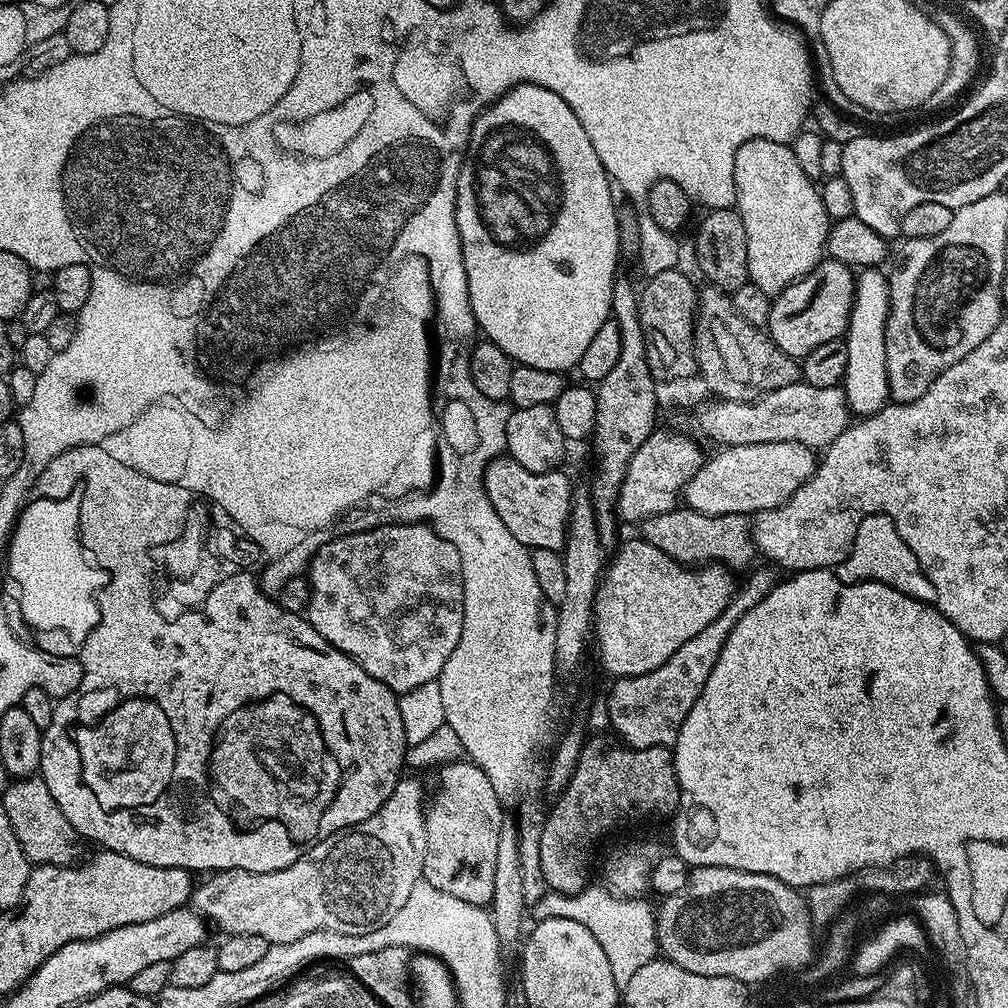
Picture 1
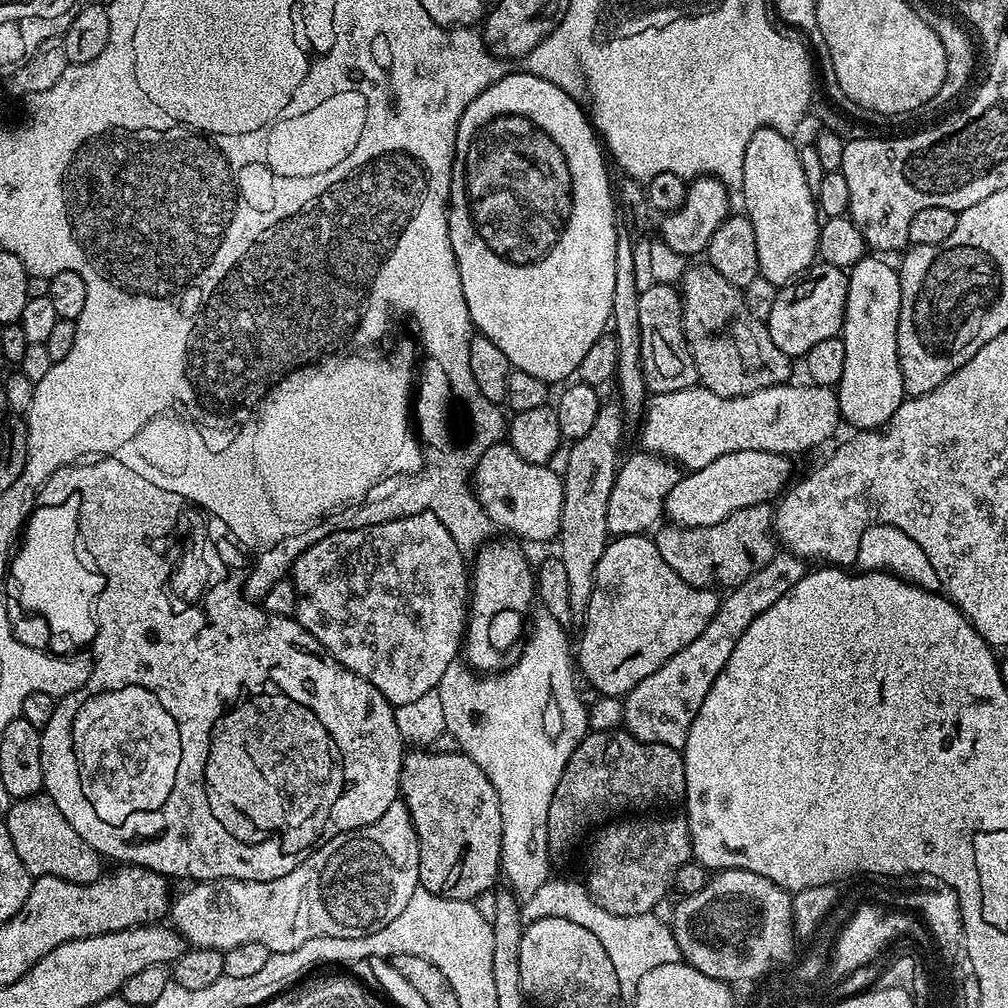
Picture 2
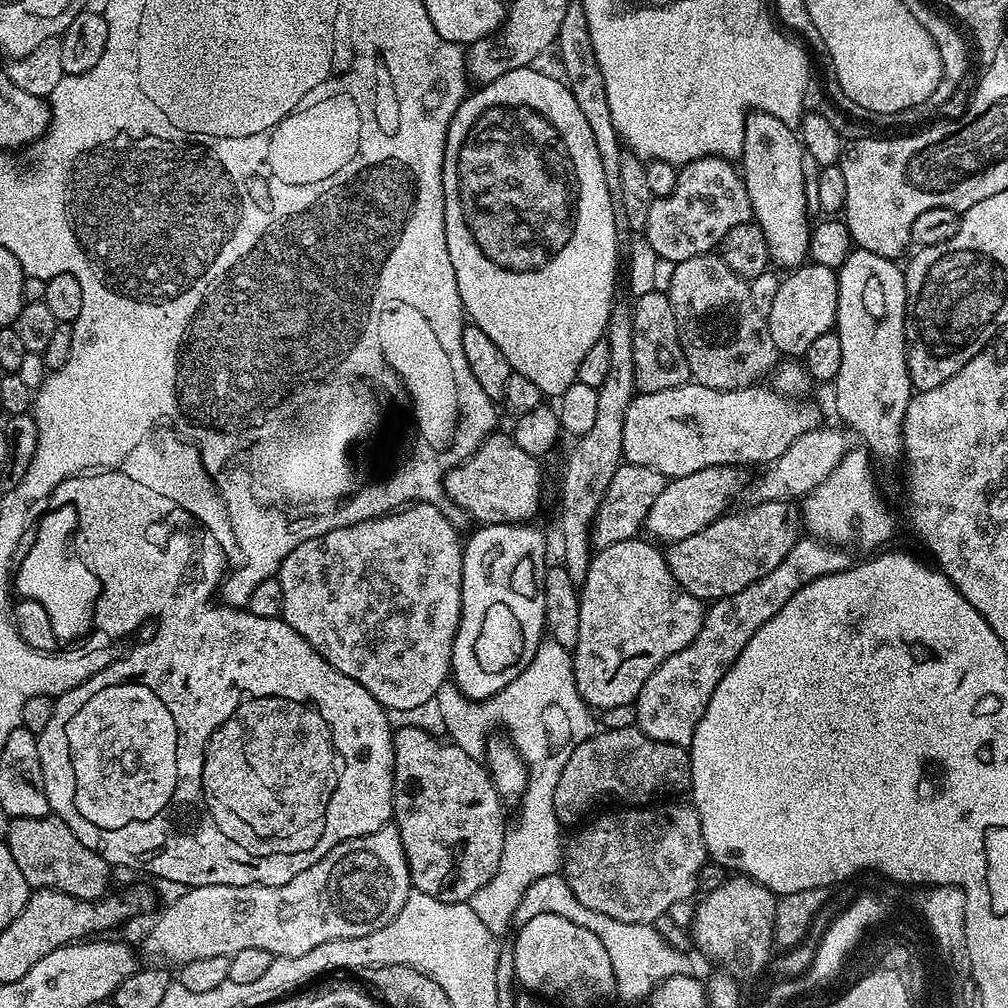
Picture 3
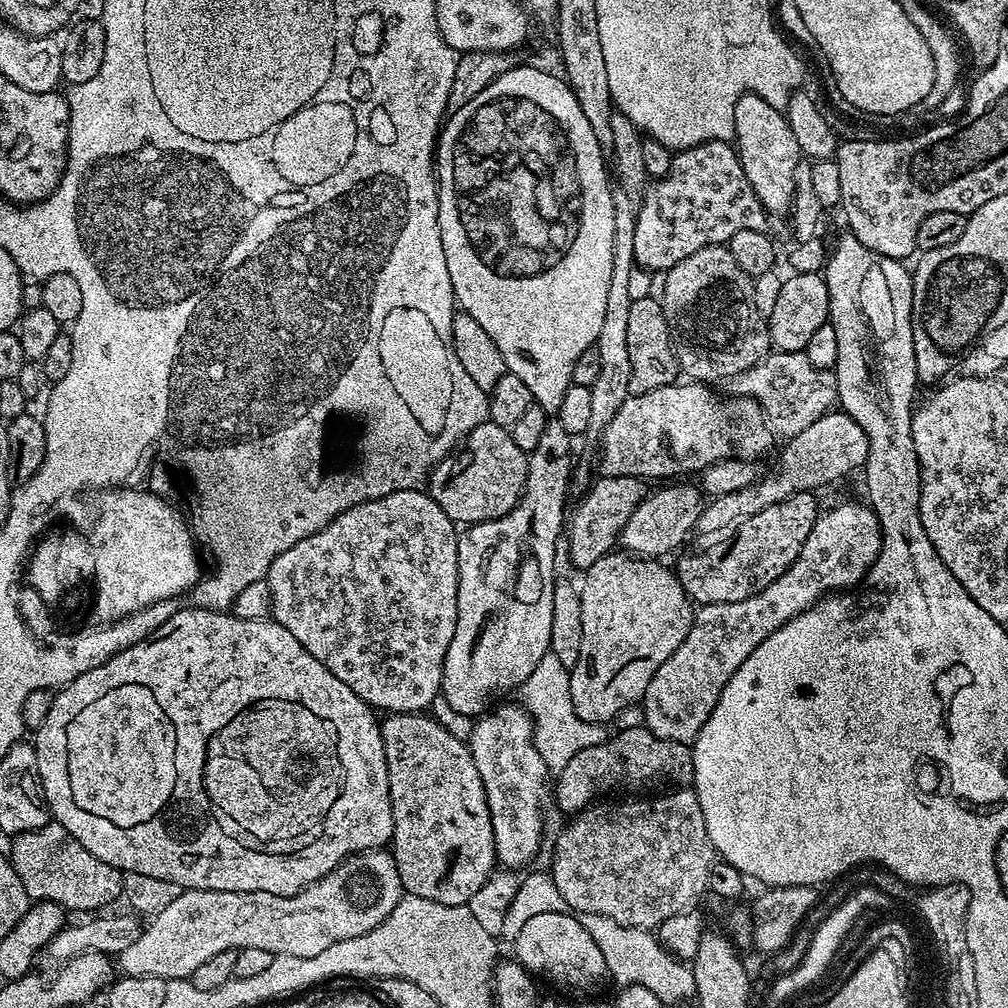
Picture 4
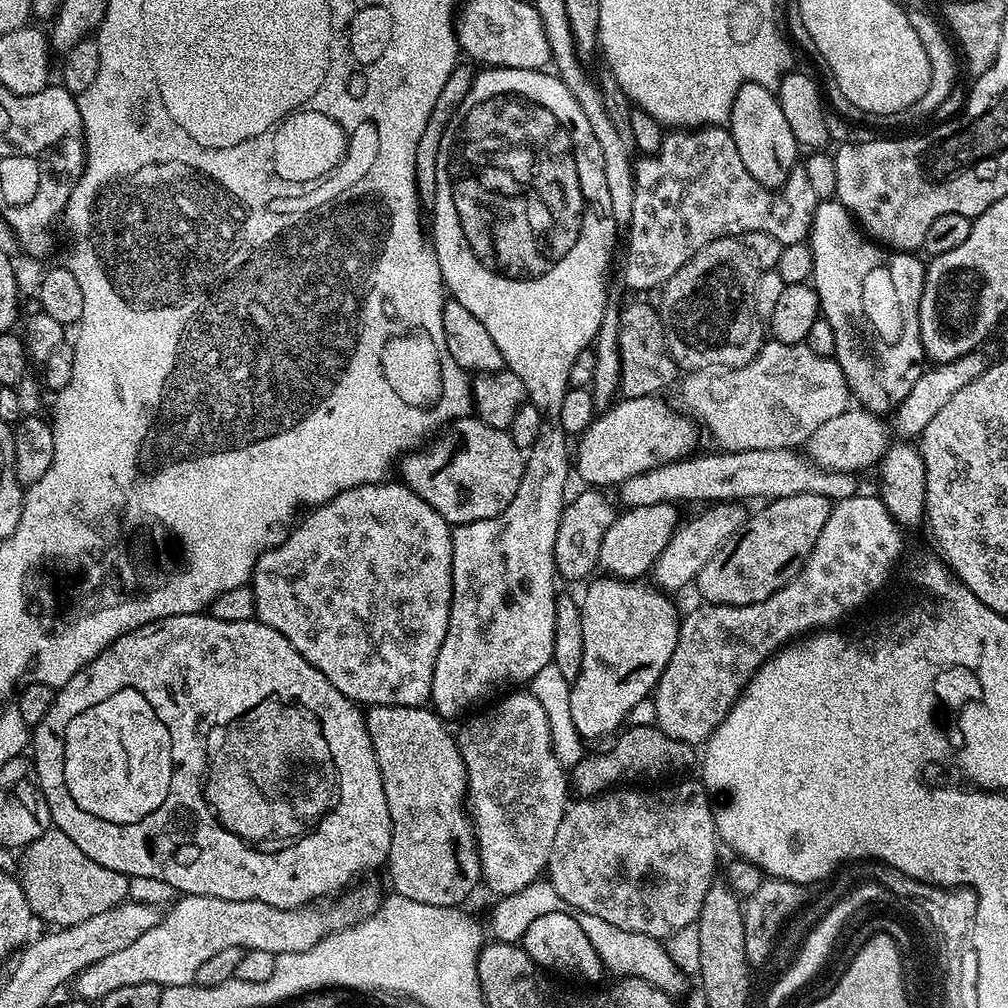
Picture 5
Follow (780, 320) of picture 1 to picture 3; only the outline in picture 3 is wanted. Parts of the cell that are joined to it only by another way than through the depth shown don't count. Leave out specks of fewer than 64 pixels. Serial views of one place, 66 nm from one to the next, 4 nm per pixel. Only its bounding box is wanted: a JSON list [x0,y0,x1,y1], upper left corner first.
[766,262,840,358]

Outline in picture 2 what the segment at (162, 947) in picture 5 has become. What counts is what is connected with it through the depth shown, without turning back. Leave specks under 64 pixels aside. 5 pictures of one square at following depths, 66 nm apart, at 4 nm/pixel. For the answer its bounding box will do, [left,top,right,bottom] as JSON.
[170,802,420,953]

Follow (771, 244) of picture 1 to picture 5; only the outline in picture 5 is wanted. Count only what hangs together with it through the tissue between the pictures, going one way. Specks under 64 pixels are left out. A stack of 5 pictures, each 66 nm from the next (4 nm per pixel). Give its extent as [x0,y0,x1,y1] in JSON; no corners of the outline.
[728,84,798,190]

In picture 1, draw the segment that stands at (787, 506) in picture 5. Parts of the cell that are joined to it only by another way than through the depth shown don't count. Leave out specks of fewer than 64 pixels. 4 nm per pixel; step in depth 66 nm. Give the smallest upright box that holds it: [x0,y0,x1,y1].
[643,506,757,569]

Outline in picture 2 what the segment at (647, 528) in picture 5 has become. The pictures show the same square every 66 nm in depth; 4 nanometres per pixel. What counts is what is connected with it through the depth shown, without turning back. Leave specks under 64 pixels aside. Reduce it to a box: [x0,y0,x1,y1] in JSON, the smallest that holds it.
[664,450,793,528]

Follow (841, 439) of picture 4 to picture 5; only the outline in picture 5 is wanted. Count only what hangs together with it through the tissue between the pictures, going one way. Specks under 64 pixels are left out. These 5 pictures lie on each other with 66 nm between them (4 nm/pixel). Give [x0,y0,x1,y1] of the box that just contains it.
[650,406,890,594]

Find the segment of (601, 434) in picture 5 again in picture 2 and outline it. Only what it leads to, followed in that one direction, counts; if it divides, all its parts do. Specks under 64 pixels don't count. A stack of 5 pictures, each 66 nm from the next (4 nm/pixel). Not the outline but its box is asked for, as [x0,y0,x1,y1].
[640,382,841,470]

